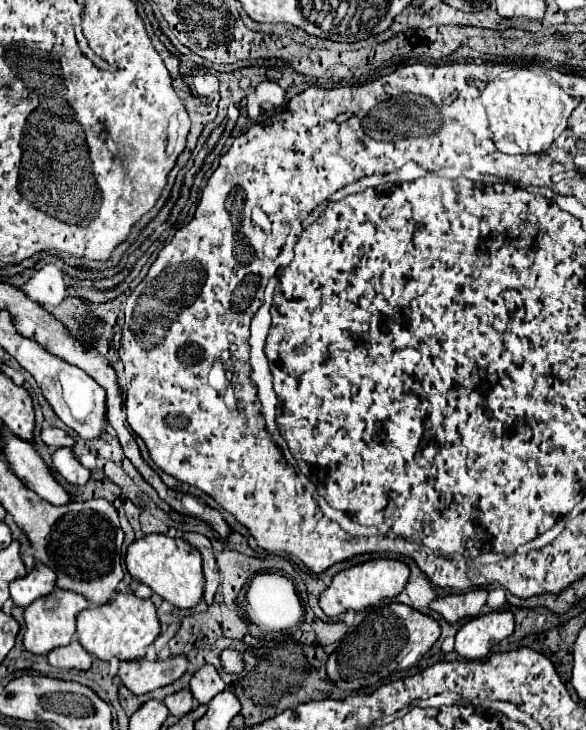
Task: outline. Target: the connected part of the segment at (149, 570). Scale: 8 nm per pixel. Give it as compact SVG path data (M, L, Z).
M145 535L141 539L135 539L129 547L127 547L127 559L125 559L127 571L131 573L131 577L139 583L149 585L161 599L171 601L175 607L179 609L191 609L195 607L201 599L203 599L203 571L201 571L201 553L189 545L183 539L171 539L167 535Z

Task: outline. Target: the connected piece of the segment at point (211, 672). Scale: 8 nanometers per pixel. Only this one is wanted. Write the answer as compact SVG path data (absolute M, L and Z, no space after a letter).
M203 665L191 679L191 695L197 703L209 703L217 693L225 689L225 683L219 677L219 671L213 665Z

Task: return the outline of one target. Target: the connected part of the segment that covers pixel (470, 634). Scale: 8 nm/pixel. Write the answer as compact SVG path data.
M491 611L469 619L455 635L455 651L459 657L475 661L485 659L495 643L509 637L515 629L511 611Z

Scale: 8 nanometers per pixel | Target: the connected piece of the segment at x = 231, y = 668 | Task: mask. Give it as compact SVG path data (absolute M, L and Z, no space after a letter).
M223 649L219 653L219 659L221 659L221 671L225 673L241 673L245 669L245 661L243 661L243 655L237 651L237 649Z

